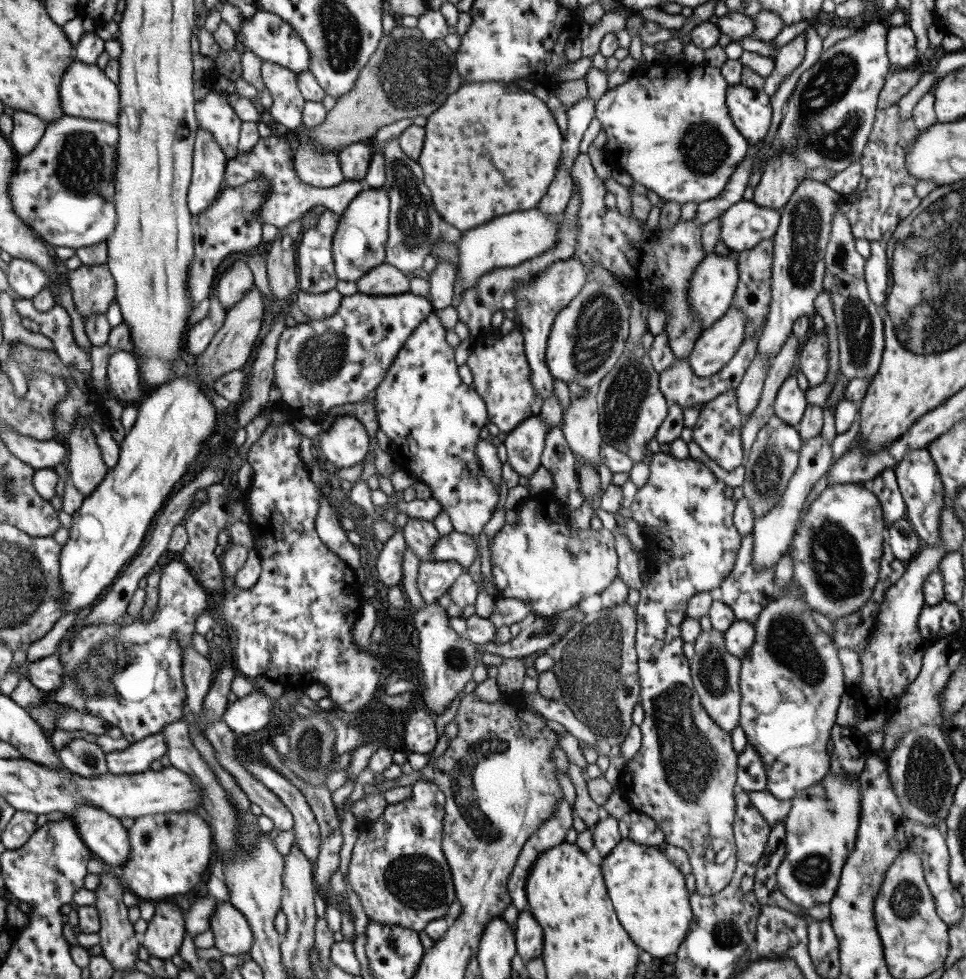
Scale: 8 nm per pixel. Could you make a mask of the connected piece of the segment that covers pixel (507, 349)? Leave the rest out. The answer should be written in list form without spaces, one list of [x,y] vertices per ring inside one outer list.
[[[514,329],[506,335],[496,335],[491,341],[483,341],[481,345],[472,349],[466,360],[466,365],[472,374],[470,386],[483,399],[487,422],[494,424],[500,433],[507,434],[521,424],[525,418],[540,414],[542,398],[530,383],[530,370],[524,355],[523,343],[522,334],[519,330]]]

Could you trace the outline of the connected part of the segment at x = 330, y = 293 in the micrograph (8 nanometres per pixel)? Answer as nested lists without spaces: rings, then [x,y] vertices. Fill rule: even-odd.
[[[334,288],[320,293],[296,290],[293,300],[306,317],[321,320],[326,316],[331,316],[337,310],[341,297],[341,294]]]

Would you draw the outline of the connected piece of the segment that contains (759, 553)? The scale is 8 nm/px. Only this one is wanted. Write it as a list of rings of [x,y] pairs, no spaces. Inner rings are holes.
[[[817,434],[815,438],[811,438],[809,442],[802,444],[799,450],[797,466],[793,471],[793,475],[789,478],[789,482],[787,482],[787,488],[785,488],[785,492],[781,496],[780,501],[776,505],[773,505],[764,515],[754,519],[751,532],[751,548],[753,548],[753,553],[751,553],[753,559],[751,560],[753,560],[756,571],[773,569],[773,566],[777,564],[780,557],[785,554],[796,531],[801,506],[803,506],[803,502],[805,502],[805,498],[807,498],[815,482],[825,475],[827,469],[831,466],[832,456],[829,442],[825,438],[821,438],[820,434]]]

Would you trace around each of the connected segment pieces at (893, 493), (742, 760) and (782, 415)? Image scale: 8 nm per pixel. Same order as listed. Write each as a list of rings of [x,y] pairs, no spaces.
[[[883,469],[872,480],[871,493],[880,502],[885,524],[885,535],[887,535],[887,526],[896,520],[904,518],[905,503],[896,484],[894,469]]]
[[[747,743],[737,755],[736,786],[746,792],[766,790],[767,775],[759,753]]]
[[[787,375],[777,389],[774,403],[774,416],[783,424],[797,427],[806,407],[804,391],[799,389],[795,377]]]

